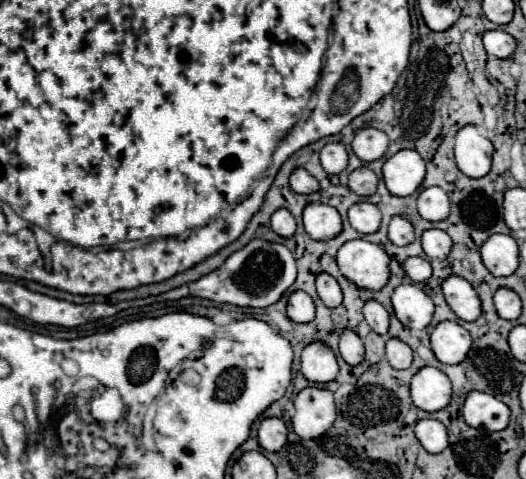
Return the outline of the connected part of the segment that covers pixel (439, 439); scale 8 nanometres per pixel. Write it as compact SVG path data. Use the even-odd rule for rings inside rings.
M432 418L420 420L416 424L416 438L432 454L438 454L448 446L448 436L446 436L444 424L438 420L432 420Z

